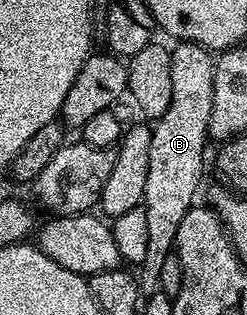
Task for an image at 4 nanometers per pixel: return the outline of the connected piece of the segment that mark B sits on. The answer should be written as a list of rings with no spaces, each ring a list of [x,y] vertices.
[[[177,43],[171,49],[170,78],[173,95],[162,118],[151,125],[150,167],[146,170],[143,208],[146,210],[146,258],[138,268],[138,283],[145,297],[160,291],[162,262],[173,255],[178,225],[192,207],[204,180],[204,147],[210,144],[208,127],[214,106],[213,53],[201,44]]]

